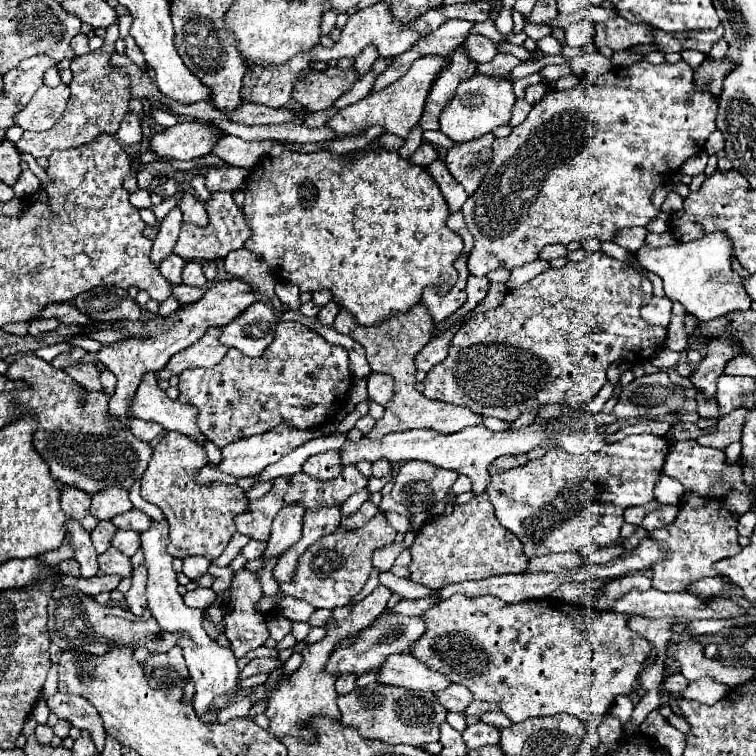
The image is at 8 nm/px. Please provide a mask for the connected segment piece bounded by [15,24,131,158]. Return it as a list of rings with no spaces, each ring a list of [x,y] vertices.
[[[113,24],[107,28],[105,42],[99,50],[73,58],[71,62],[73,80],[69,84],[71,96],[69,96],[69,104],[65,112],[61,114],[61,120],[57,120],[57,124],[45,132],[23,132],[21,140],[15,144],[19,152],[27,152],[35,158],[41,158],[41,156],[49,156],[53,150],[69,150],[69,148],[89,144],[101,132],[107,132],[107,134],[117,132],[121,120],[129,112],[127,102],[131,98],[129,76],[125,76],[125,68],[113,68],[113,64],[109,64],[115,52],[117,38],[119,38],[119,30],[117,30],[117,24]]]

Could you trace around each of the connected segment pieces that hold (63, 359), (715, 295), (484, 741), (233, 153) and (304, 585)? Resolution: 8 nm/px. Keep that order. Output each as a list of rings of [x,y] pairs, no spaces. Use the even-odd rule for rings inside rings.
[[[83,348],[67,350],[67,352],[59,354],[59,356],[51,362],[51,366],[55,366],[55,368],[67,368],[67,366],[71,366],[71,364],[75,364],[75,362],[81,362],[87,354],[89,354],[89,352],[87,352],[87,350],[83,350]]]
[[[713,232],[687,244],[677,242],[659,248],[645,244],[635,252],[635,258],[645,270],[661,276],[669,300],[681,302],[685,310],[695,314],[699,320],[715,320],[727,312],[749,310],[751,306],[751,298],[741,284],[741,276],[731,270],[729,258],[733,256],[733,250],[729,242],[731,240],[725,232]]]
[[[483,722],[467,726],[461,736],[467,742],[469,750],[475,750],[475,748],[481,748],[481,746],[491,746],[491,744],[499,742],[499,730],[495,726],[483,724]]]
[[[225,136],[221,140],[217,140],[217,144],[213,146],[215,156],[219,156],[221,160],[225,160],[231,166],[243,166],[249,168],[253,164],[257,164],[257,160],[261,160],[261,156],[269,154],[269,148],[273,148],[273,142],[269,140],[241,140],[235,136]]]
[[[375,514],[363,528],[357,528],[353,532],[347,532],[343,528],[337,528],[333,534],[323,536],[319,542],[311,544],[307,552],[301,556],[297,566],[297,576],[289,584],[281,584],[283,594],[291,594],[293,598],[307,600],[315,608],[339,608],[345,606],[361,592],[365,586],[373,566],[371,556],[377,548],[387,546],[395,540],[397,532],[387,522],[385,514]]]

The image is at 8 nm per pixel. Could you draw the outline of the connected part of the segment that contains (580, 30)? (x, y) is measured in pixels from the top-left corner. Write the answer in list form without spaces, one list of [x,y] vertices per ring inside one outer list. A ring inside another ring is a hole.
[[[581,20],[565,28],[565,44],[567,46],[587,46],[595,38],[593,20]]]

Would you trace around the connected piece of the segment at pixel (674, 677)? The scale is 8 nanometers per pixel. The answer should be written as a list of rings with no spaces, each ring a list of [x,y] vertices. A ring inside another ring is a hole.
[[[671,674],[671,676],[665,680],[665,690],[667,690],[669,694],[681,694],[687,684],[689,684],[689,682],[687,682],[687,678],[685,678],[683,674]]]

